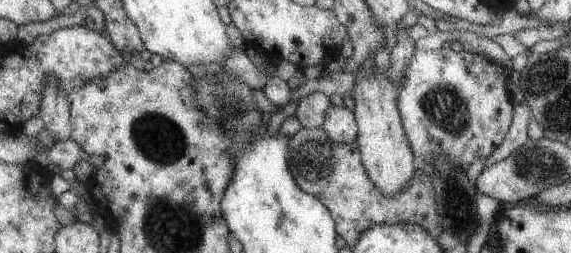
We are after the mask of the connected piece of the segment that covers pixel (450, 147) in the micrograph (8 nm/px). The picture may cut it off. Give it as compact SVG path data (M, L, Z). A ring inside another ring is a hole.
M442 47L429 51L414 50L414 53L409 57L407 66L404 68L402 83L397 88L397 101L402 117L402 127L405 129L406 136L409 138L410 148L413 150L415 158L421 158L425 162L430 162L435 157L445 157L446 159L452 159L457 166L465 170L473 160L477 160L481 156L487 158L501 144L510 124L513 124L515 100L512 99L511 88L507 88L507 80L511 80L511 70L508 70L502 64L495 64L494 61L488 61L486 57L472 52L455 52L452 49Z

